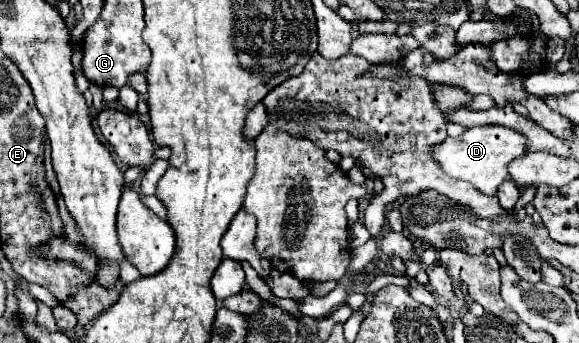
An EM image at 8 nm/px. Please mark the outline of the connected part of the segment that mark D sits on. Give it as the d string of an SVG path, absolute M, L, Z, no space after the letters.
M500 125L470 127L460 137L446 137L446 141L432 147L432 157L446 175L450 175L452 179L468 181L480 193L490 197L496 197L498 185L504 179L508 179L508 169L506 169L508 161L520 157L520 153L526 153L526 139L520 133Z

